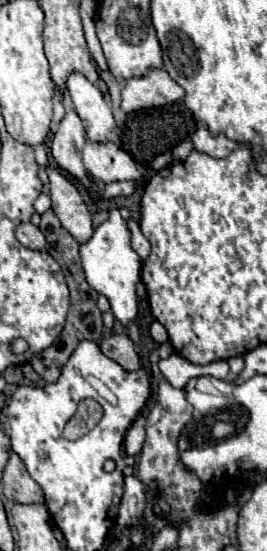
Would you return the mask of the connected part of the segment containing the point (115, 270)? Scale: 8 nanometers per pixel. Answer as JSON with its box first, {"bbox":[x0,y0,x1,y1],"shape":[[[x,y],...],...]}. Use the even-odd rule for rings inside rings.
{"bbox":[81,209,141,325],"shape":[[[117,209],[109,211],[109,219],[101,223],[93,237],[81,245],[81,261],[83,261],[83,271],[87,277],[87,283],[101,295],[105,295],[111,303],[113,315],[127,325],[129,321],[135,319],[137,315],[137,295],[135,287],[141,281],[141,259],[139,255],[131,249],[131,233],[127,227],[127,221],[119,215]]]}

